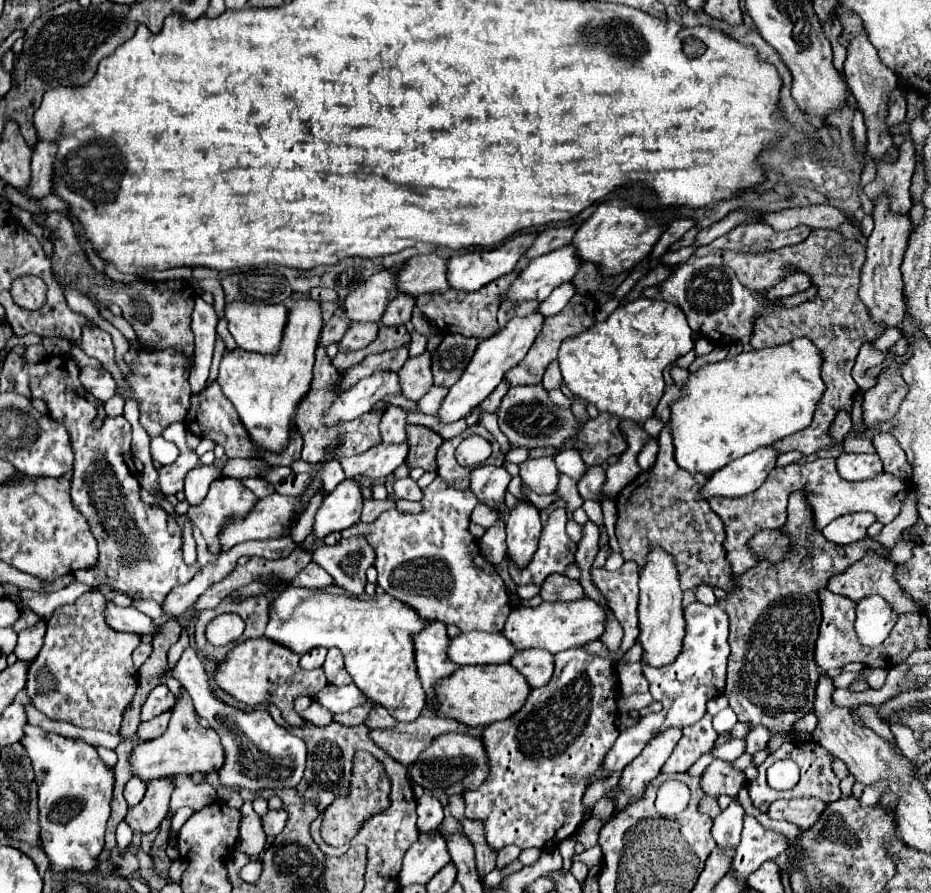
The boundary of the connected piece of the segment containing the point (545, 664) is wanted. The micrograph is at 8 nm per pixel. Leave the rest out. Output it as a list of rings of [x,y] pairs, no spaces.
[[[524,649],[516,653],[516,659],[512,659],[510,665],[516,667],[516,671],[520,671],[526,677],[528,685],[534,689],[542,687],[552,677],[554,657],[542,649]]]

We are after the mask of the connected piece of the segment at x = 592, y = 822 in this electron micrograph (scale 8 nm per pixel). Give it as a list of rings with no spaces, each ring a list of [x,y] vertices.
[[[592,817],[592,819],[588,819],[588,823],[584,823],[584,825],[574,833],[574,839],[580,841],[580,843],[584,843],[586,849],[590,849],[590,847],[594,847],[594,845],[598,843],[598,833],[600,833],[600,829],[602,829],[604,825],[606,825],[606,821],[600,821],[600,819]]]

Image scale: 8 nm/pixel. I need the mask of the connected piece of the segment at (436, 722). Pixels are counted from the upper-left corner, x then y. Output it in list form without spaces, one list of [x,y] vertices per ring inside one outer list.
[[[422,713],[416,723],[396,723],[388,731],[372,729],[370,735],[372,741],[378,743],[378,747],[384,747],[384,751],[392,755],[392,759],[400,761],[402,765],[410,765],[438,735],[446,731],[462,731],[474,737],[482,737],[484,727],[462,727],[452,719],[432,719],[432,715]]]

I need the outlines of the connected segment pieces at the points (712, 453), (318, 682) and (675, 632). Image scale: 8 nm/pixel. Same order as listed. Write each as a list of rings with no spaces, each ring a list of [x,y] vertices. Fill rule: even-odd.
[[[802,337],[782,347],[768,347],[760,351],[752,349],[732,359],[708,363],[696,373],[690,373],[682,387],[680,399],[670,403],[670,419],[666,423],[674,441],[674,459],[678,467],[688,473],[712,475],[726,467],[732,459],[738,459],[750,451],[756,451],[758,447],[766,447],[808,427],[816,411],[816,403],[826,389],[820,379],[820,367],[820,351],[812,345],[812,341]]]
[[[266,637],[246,639],[238,643],[224,657],[222,663],[216,665],[214,681],[224,693],[232,695],[236,701],[244,705],[260,705],[262,701],[264,703],[272,701],[282,711],[282,717],[286,719],[288,725],[300,727],[304,721],[300,721],[298,713],[294,711],[294,699],[298,695],[314,697],[318,691],[324,689],[328,681],[326,681],[324,669],[306,671],[300,667],[298,661],[300,661],[300,655],[288,651],[286,647],[280,647],[278,643],[270,643]]]
[[[652,549],[648,555],[648,563],[640,573],[640,635],[638,643],[642,645],[642,659],[650,667],[664,667],[674,663],[676,655],[682,649],[684,639],[684,613],[682,613],[682,589],[678,583],[676,565],[672,555],[664,555],[662,549]]]

